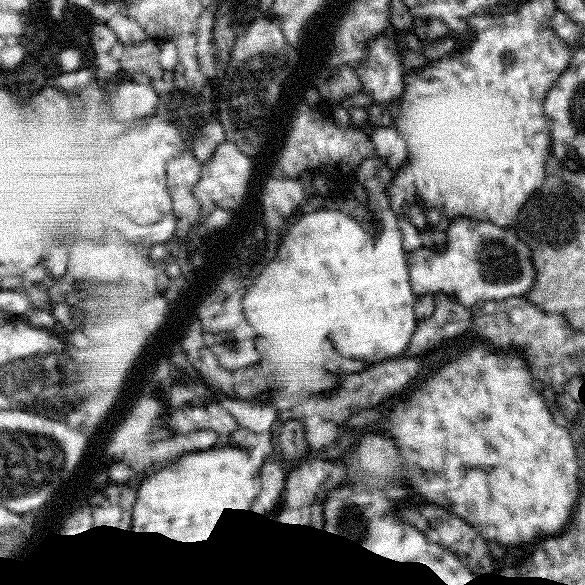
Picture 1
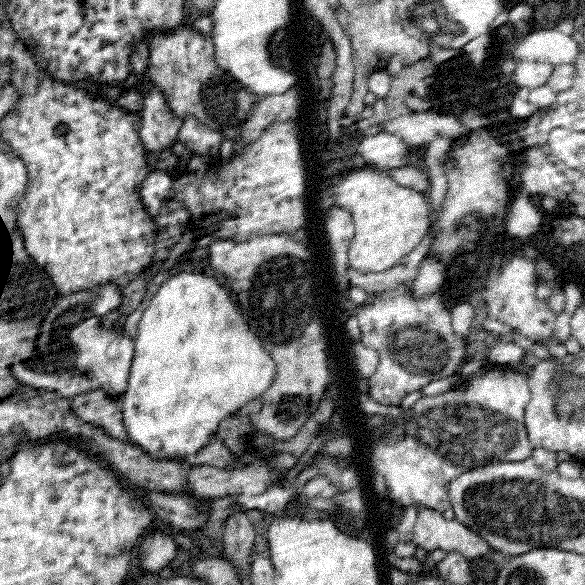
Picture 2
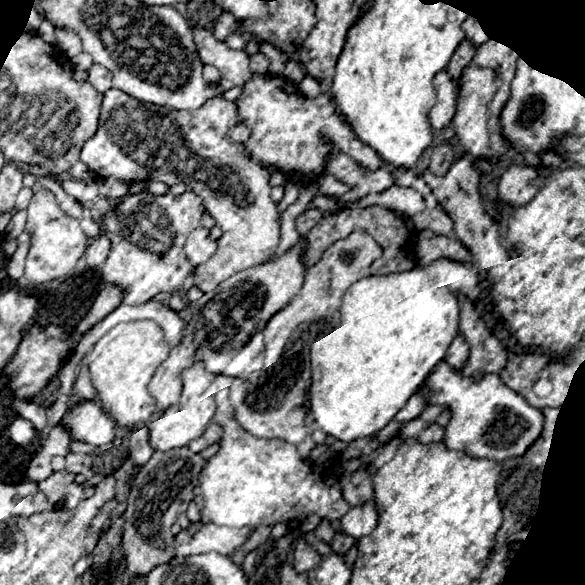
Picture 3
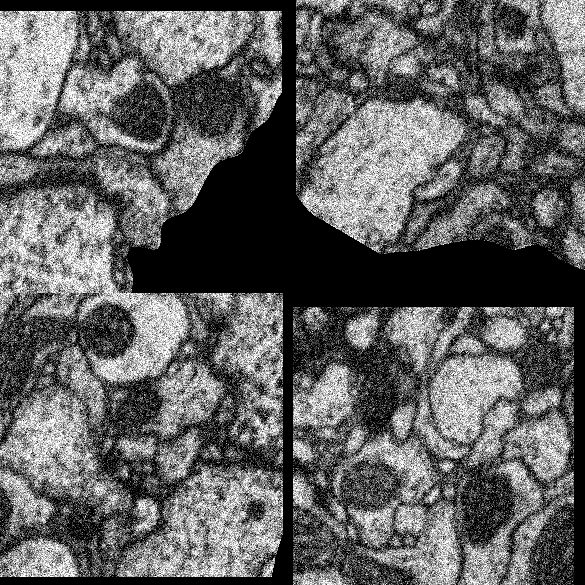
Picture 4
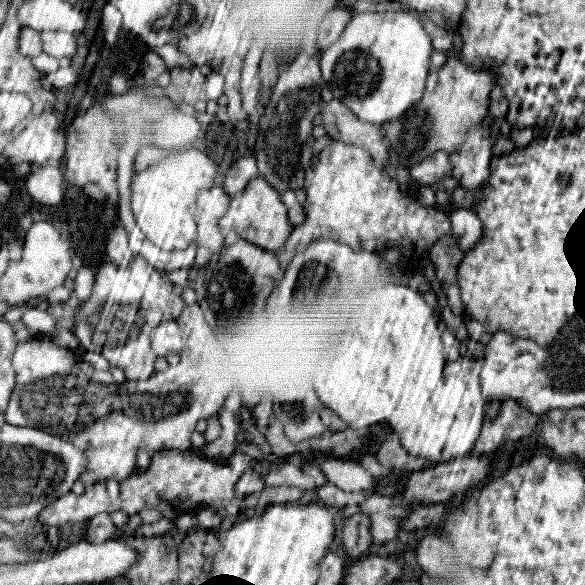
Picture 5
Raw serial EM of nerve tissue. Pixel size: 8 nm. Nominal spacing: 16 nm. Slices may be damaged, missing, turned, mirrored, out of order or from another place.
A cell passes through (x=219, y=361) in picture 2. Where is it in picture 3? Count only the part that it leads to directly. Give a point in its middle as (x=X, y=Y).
(x=371, y=350)

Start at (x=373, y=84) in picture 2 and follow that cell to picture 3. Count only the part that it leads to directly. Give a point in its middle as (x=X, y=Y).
(x=75, y=494)

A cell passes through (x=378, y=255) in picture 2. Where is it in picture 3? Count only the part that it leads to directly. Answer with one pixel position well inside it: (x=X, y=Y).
(x=122, y=363)

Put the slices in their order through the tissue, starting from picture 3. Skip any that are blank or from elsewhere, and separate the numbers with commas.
3, 1, 5, 4, 2

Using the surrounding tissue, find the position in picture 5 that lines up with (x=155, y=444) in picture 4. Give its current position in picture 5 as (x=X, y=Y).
(x=445, y=159)

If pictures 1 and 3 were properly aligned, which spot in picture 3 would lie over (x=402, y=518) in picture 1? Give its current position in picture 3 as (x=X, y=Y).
(x=566, y=139)

